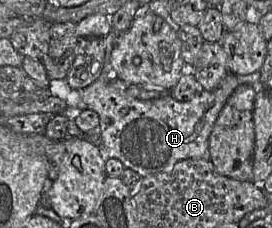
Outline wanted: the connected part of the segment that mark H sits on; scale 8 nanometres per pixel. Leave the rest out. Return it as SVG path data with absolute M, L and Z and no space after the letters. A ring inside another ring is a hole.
M113 29L104 37L103 71L92 84L74 89L66 79L50 79L50 93L66 102L71 115L76 110L94 110L100 119L101 144L98 148L102 157L105 161L108 158L120 160L125 168L133 170L141 178L167 172L185 159L210 160L209 137L219 113L238 86L247 84L254 87L254 79L229 72L217 88L211 91L199 88L194 97L186 102L180 102L170 94L139 100L127 94L128 84L118 78L110 64L117 38Z

